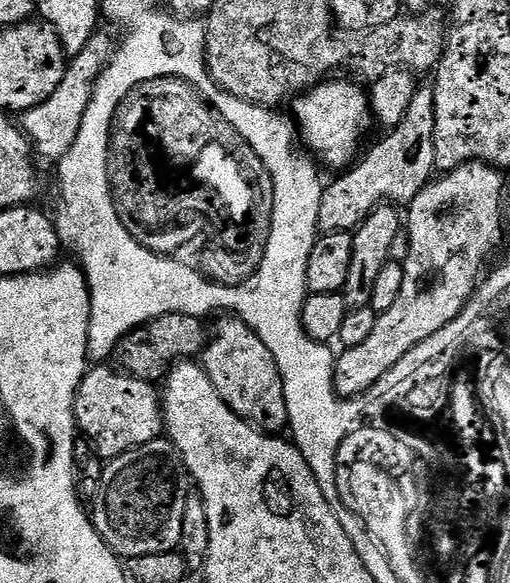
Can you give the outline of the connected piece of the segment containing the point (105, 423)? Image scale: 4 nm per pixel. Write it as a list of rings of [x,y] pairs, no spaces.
[[[93,366],[81,379],[77,388],[77,397],[73,403],[73,413],[77,415],[77,427],[80,435],[91,445],[92,451],[102,461],[114,460],[129,452],[132,448],[143,446],[147,442],[158,439],[163,432],[163,396],[152,383],[140,381],[139,378],[130,376],[124,371],[112,372],[109,366]]]

